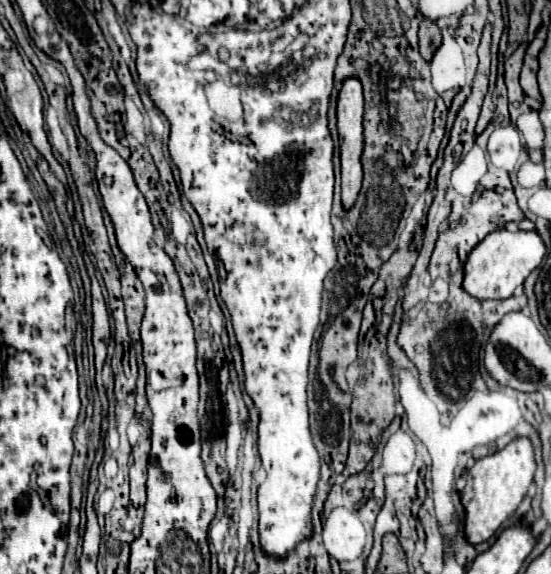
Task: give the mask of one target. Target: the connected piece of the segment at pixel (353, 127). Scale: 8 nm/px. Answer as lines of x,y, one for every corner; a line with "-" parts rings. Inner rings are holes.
347,78
343,82
343,88
339,92
339,104
337,104
337,126
341,136
341,198
343,208
351,208
357,200
357,194
361,190
363,182
363,168
361,168
361,154
363,154
363,86
357,78

